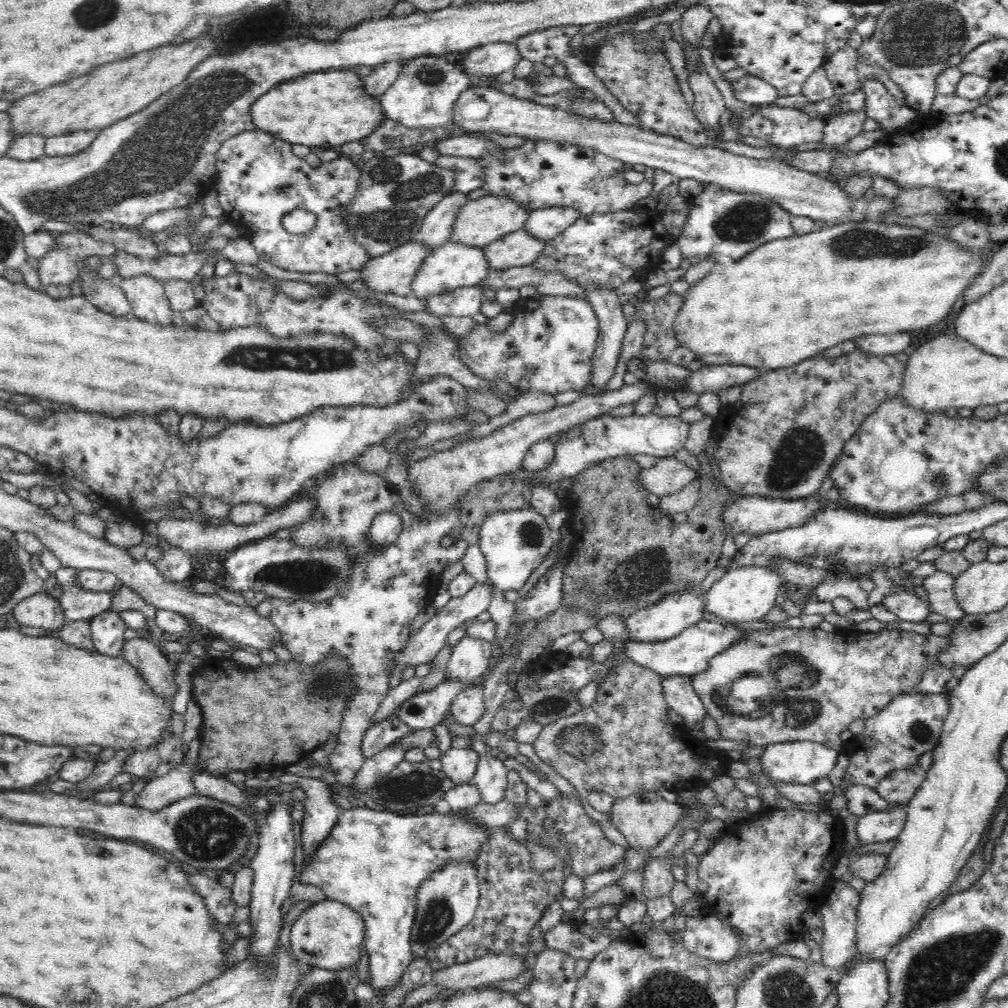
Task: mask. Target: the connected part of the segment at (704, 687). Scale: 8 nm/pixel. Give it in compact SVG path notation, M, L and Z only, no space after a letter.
M799 626L797 628L776 628L776 629L761 629L748 630L745 637L738 639L731 647L723 653L717 654L710 659L709 666L704 672L690 676L690 683L696 691L696 694L704 703L706 712L717 722L721 731L721 737L730 740L742 740L749 744L766 746L774 743L787 743L792 741L818 741L832 749L841 752L843 741L840 739L840 734L849 730L850 724L856 719L868 719L877 716L882 709L886 708L889 702L900 694L910 693L910 690L921 681L926 665L934 660L934 657L949 645L949 640L946 636L937 636L934 633L920 635L914 632L903 630L888 630L882 629L878 632L860 632L854 629L837 628L832 632L826 632L822 629L808 628Z

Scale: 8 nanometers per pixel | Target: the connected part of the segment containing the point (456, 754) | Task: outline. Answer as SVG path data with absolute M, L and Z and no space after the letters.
M453 748L441 753L442 772L453 782L453 786L473 781L480 763L479 753L467 748Z

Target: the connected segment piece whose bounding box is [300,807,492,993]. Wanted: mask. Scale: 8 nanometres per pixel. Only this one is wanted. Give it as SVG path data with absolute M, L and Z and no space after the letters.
M354 807L353 809L344 810L338 817L338 822L333 826L330 831L330 836L326 837L317 848L317 851L313 854L313 859L311 861L304 861L303 868L300 872L300 882L304 884L314 885L327 896L328 899L332 901L338 901L354 909L366 923L366 929L364 929L364 945L366 946L366 951L368 953L368 970L370 971L370 980L368 984L375 993L379 991L388 991L393 987L400 984L400 979L405 973L406 969L409 967L412 960L415 958L411 950L411 931L414 925L416 901L415 894L417 893L418 887L423 880L426 878L432 878L432 871L443 867L448 861L468 861L468 863L474 863L476 865L476 860L479 855L479 850L482 843L488 840L489 834L492 832L490 828L481 828L477 826L475 822L467 820L465 816L458 816L457 812L460 810L450 810L447 813L436 813L432 809L427 809L425 811L419 811L412 815L398 815L390 813L389 811L375 811L368 807Z

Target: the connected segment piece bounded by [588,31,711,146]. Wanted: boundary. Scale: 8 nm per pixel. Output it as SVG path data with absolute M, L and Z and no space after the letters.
M651 31L612 36L599 46L597 59L592 60L594 64L588 64L596 78L604 83L610 94L616 96L620 105L638 118L643 129L650 129L694 146L710 146L711 140L706 135L704 127L682 96L680 82L663 52L663 46L660 46L658 52L647 54L647 41L650 36Z

